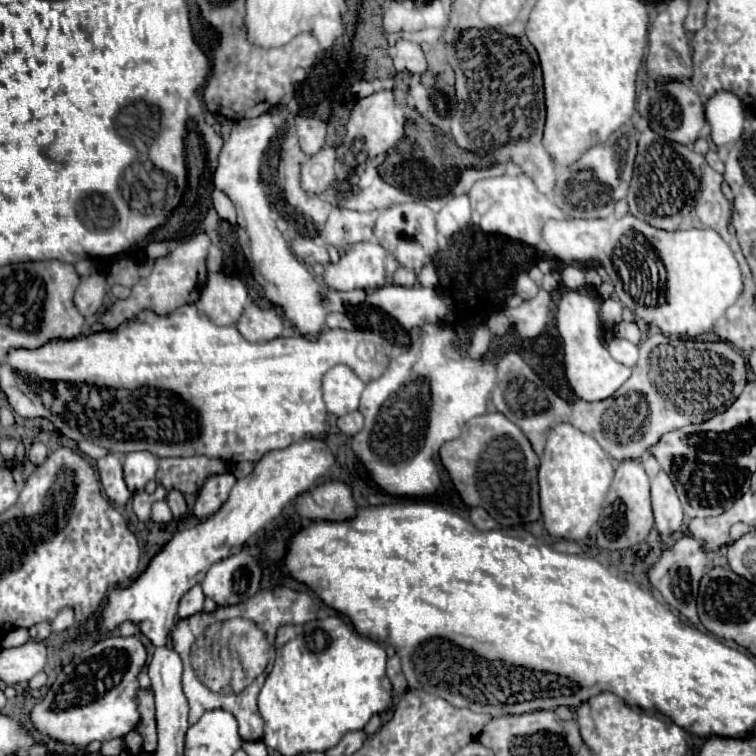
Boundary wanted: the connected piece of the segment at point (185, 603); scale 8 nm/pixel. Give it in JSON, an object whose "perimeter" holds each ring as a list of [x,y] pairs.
{"perimeter":[[[193,586],[179,602],[179,618],[189,618],[193,614],[199,614],[203,612],[203,592],[201,592],[201,586]]]}

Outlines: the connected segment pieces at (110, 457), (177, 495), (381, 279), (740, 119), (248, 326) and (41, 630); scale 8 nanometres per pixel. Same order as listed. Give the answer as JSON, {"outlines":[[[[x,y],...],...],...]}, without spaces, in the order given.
{"outlines":[[[[107,454],[103,458],[97,460],[97,470],[105,488],[105,494],[117,504],[117,506],[125,506],[127,500],[131,500],[131,490],[127,488],[125,480],[123,480],[123,468],[121,468],[121,460],[115,454]]],[[[171,490],[167,496],[165,496],[165,502],[169,504],[171,512],[173,512],[173,518],[181,518],[185,512],[187,512],[187,504],[185,504],[185,498],[181,492],[177,490]]],[[[359,242],[353,244],[347,252],[343,252],[341,260],[337,264],[329,264],[325,268],[323,280],[327,286],[335,288],[335,290],[375,290],[381,286],[387,286],[393,282],[393,272],[399,268],[401,264],[397,262],[397,258],[393,258],[393,254],[389,254],[389,250],[385,250],[381,244],[377,242]]],[[[719,92],[705,104],[705,118],[711,124],[711,138],[717,146],[739,140],[745,122],[745,108],[735,94]]],[[[251,302],[239,322],[237,322],[237,330],[249,340],[249,342],[265,342],[265,340],[273,340],[277,336],[281,336],[285,328],[285,320],[279,308],[261,308],[255,302]]],[[[40,623],[29,628],[29,635],[33,639],[41,641],[49,637],[51,634],[51,627],[49,623]]]]}

